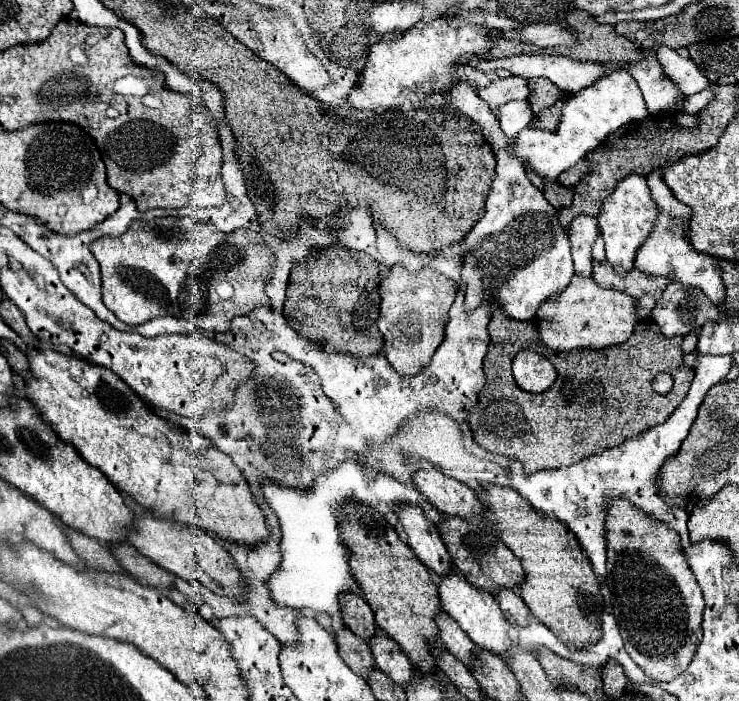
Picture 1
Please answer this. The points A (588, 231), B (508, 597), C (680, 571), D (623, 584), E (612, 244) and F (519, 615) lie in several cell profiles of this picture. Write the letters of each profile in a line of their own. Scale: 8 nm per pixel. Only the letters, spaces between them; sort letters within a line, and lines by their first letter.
A
B F
C D
E

